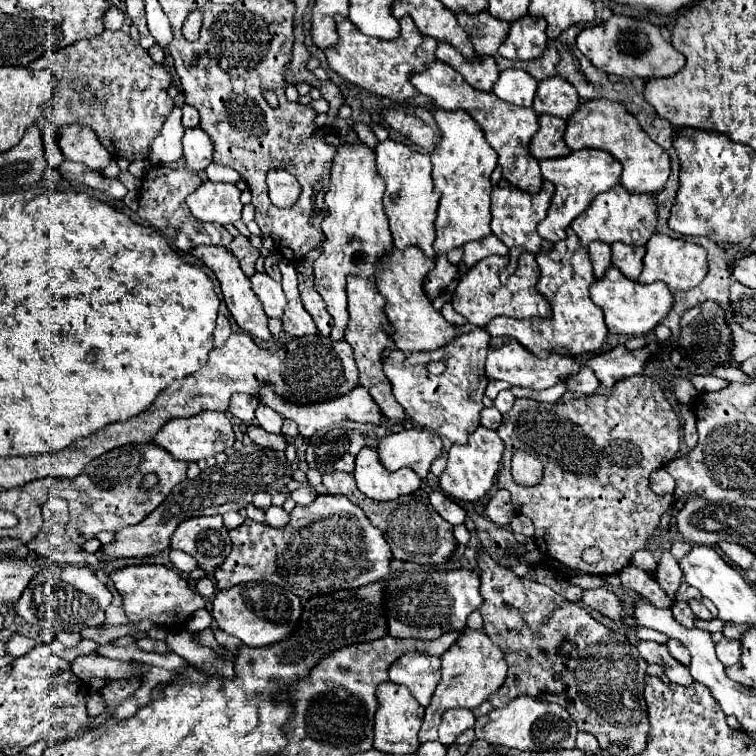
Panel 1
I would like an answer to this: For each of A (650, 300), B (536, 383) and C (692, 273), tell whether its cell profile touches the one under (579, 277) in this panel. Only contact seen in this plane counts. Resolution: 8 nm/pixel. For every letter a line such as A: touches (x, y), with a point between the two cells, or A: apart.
A: touches (598, 307)
B: touches (533, 353)
C: apart

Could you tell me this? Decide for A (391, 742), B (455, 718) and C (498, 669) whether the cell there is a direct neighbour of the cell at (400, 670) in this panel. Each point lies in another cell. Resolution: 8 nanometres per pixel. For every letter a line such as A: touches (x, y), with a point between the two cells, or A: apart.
A: touches (409, 690)
B: apart
C: touches (437, 683)

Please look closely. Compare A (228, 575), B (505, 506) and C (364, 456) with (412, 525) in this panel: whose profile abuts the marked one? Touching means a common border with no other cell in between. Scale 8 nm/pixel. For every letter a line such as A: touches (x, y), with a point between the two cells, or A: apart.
A: touches (367, 518)
B: apart
C: touches (377, 499)

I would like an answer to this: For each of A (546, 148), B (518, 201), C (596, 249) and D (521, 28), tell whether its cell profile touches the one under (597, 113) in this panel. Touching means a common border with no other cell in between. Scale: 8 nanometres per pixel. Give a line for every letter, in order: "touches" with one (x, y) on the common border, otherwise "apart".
A: touches (564, 138)
B: apart
C: touches (634, 193)
D: apart

